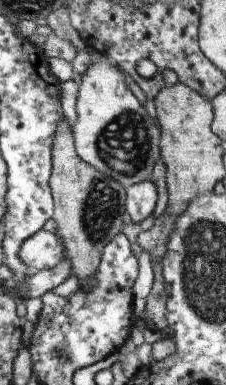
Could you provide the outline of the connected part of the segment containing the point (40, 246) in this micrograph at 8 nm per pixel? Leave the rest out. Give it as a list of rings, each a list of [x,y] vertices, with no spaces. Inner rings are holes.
[[[39,230],[23,241],[17,252],[19,260],[25,264],[25,272],[32,275],[43,269],[53,268],[64,258],[63,244],[55,232]]]

